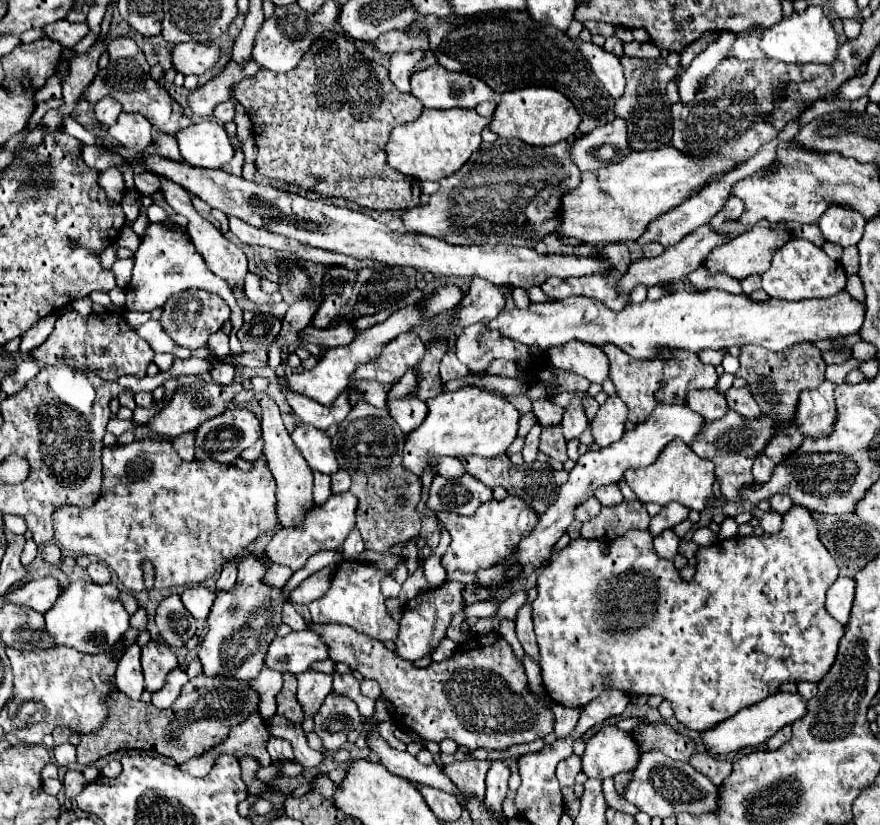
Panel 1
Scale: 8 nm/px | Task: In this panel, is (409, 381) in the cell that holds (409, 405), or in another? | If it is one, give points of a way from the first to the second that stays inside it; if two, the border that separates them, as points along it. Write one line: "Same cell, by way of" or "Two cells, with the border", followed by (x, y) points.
Two cells, with the border (388, 399), (401, 398), (404, 396), (408, 396), (409, 393), (415, 392)

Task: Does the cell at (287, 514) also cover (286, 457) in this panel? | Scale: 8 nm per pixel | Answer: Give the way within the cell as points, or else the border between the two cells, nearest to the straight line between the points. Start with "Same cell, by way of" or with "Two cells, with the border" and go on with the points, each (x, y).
Same cell, by way of (291, 486)

